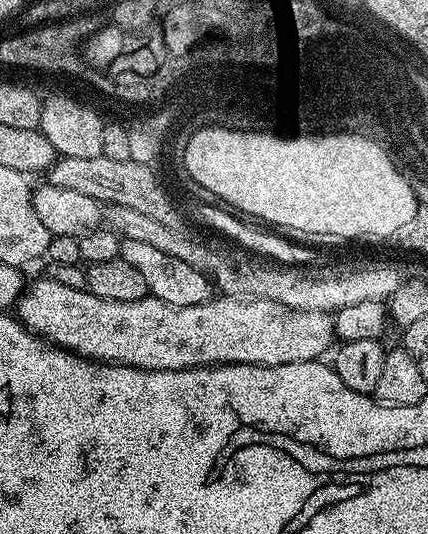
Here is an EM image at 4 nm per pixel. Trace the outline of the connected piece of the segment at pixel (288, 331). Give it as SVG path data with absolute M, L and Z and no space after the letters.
M50 277L39 279L24 290L17 304L17 318L24 327L48 343L83 359L93 359L96 363L120 363L123 367L146 371L184 371L190 367L217 367L220 363L272 367L310 359L319 361L336 342L335 320L326 311L289 309L277 301L241 299L225 294L201 301L201 305L169 305L154 297L109 301L86 289L69 289L69 285L61 285L61 281Z

